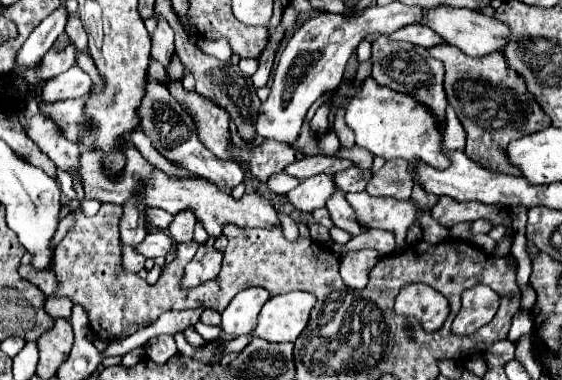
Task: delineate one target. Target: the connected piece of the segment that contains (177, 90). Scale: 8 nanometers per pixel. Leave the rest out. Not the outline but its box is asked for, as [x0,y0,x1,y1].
[171,84,231,158]

